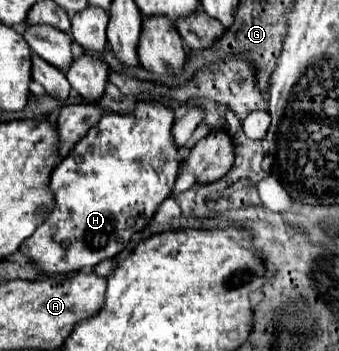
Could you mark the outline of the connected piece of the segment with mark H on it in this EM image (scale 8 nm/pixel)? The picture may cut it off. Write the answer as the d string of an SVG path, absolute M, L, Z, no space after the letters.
M138 101L132 113L106 113L96 127L92 127L84 139L80 139L72 151L54 169L50 187L56 195L56 205L50 213L44 213L44 223L28 237L20 251L38 263L38 269L56 275L66 271L92 269L100 261L116 257L126 249L130 237L144 229L154 217L162 201L172 193L180 157L178 145L172 137L174 111L158 101Z

